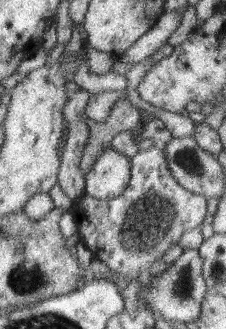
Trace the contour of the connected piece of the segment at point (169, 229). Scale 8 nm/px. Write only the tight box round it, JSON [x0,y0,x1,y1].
[75,145,207,288]

